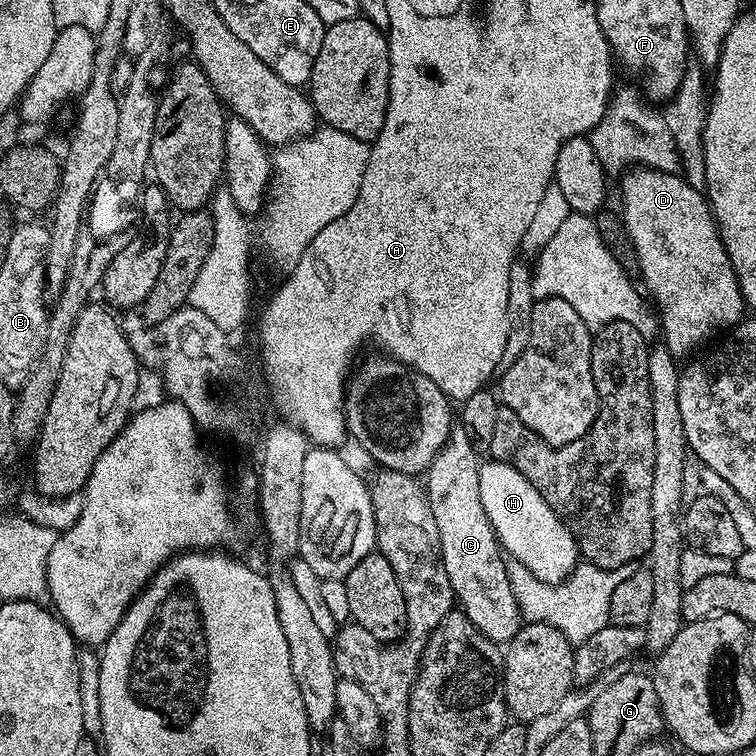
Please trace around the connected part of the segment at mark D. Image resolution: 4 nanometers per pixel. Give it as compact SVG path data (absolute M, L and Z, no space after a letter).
M636 166L625 171L618 181L620 200L624 203L622 219L637 250L640 276L648 287L647 295L654 301L662 321L662 343L677 358L691 357L691 352L699 344L706 343L715 332L723 333L731 329L746 316L744 296L740 292L734 266L724 249L716 218L712 215L705 193L675 172L659 172L655 168Z

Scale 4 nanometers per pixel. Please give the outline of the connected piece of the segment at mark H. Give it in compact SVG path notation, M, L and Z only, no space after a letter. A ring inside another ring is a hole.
M499 462L481 463L478 494L482 498L482 510L486 510L486 518L490 518L490 526L496 532L496 539L509 557L514 556L519 565L527 567L542 583L557 584L569 578L578 563L576 538L564 521L554 514L554 510L550 510L542 494L538 494L535 486L517 468Z

